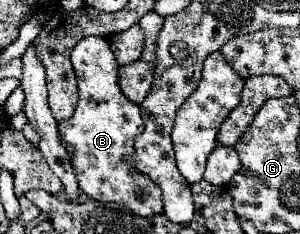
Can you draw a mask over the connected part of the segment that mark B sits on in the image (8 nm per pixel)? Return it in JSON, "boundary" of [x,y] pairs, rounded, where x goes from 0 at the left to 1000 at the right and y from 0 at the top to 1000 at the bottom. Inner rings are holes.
{"boundary":[[[277,158],[237,218],[237,269],[257,321],[263,440],[230,509],[197,517],[197,568],[203,594],[243,628],[237,697],[270,816],[343,868],[403,868],[477,927],[530,919],[543,902],[530,791],[443,714],[443,594],[483,534],[463,449],[437,440],[397,372],[397,278],[363,175],[350,158]],[[457,808],[483,816],[477,850],[450,842]]]}

